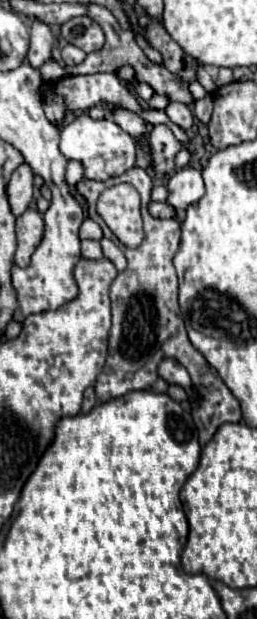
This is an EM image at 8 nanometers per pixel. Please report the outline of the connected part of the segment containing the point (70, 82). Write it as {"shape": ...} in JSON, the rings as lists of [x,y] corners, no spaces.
{"shape":[[[96,73],[66,77],[66,79],[60,79],[56,85],[58,85],[58,93],[62,93],[62,97],[66,97],[66,105],[70,105],[70,111],[74,111],[74,109],[90,109],[90,107],[94,107],[94,105],[98,105],[98,103],[104,103],[104,105],[108,103],[108,105],[124,107],[124,109],[130,109],[130,111],[139,114],[140,117],[152,125],[165,124],[171,129],[180,142],[188,142],[186,132],[172,123],[164,110],[145,109],[140,100],[136,99],[136,97],[118,81],[118,77],[116,77],[115,73]]]}

